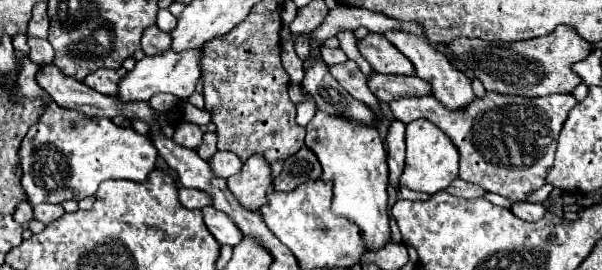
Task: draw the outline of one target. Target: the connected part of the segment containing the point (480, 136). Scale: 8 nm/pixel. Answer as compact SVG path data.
M486 91L482 99L476 99L470 107L464 111L448 111L442 103L438 103L434 97L404 97L404 99L394 99L390 105L390 111L396 119L410 123L414 119L430 119L434 125L438 125L444 133L450 135L452 143L460 151L460 179L476 183L484 187L486 191L510 197L514 201L522 201L530 191L538 189L544 185L546 173L554 163L554 151L556 151L556 141L558 133L562 129L562 123L568 117L568 111L576 105L578 101L572 95L548 95L548 97L514 97L514 95L498 95Z

